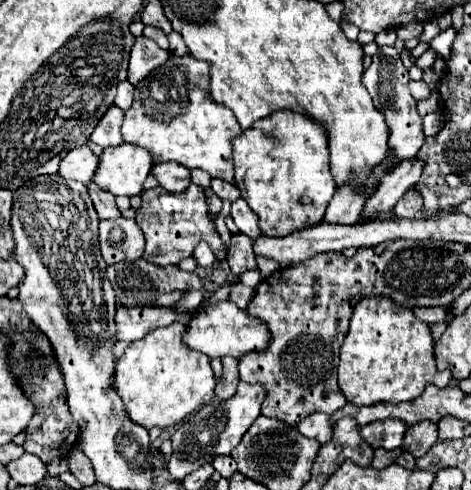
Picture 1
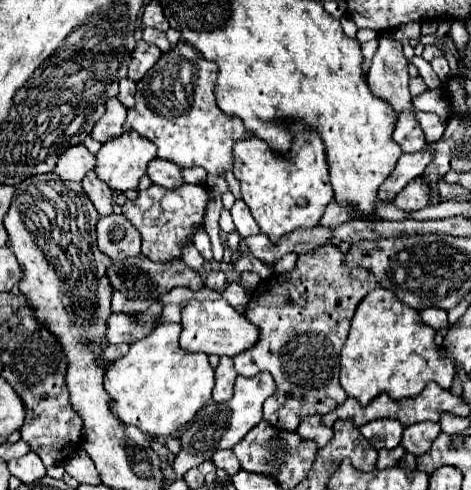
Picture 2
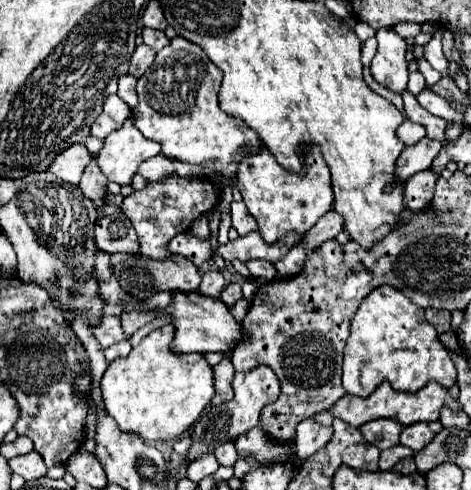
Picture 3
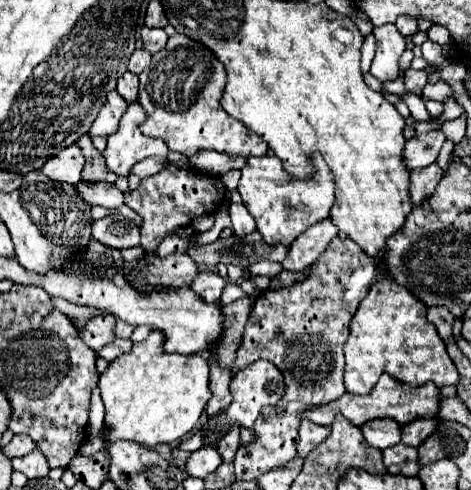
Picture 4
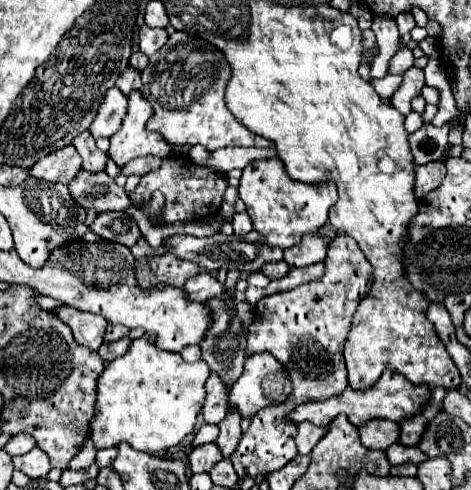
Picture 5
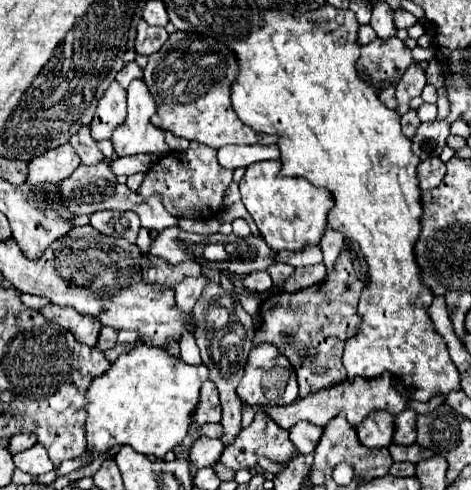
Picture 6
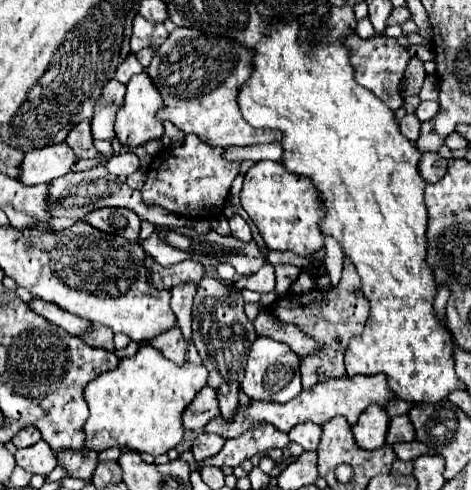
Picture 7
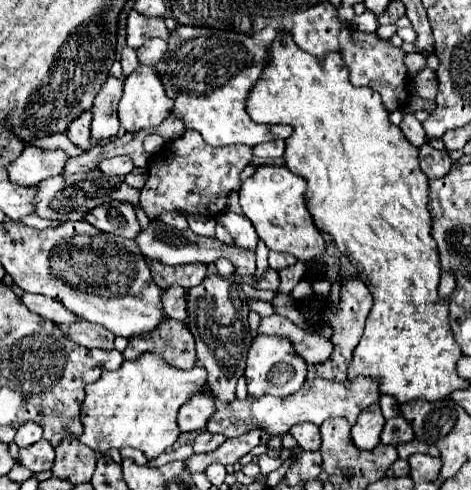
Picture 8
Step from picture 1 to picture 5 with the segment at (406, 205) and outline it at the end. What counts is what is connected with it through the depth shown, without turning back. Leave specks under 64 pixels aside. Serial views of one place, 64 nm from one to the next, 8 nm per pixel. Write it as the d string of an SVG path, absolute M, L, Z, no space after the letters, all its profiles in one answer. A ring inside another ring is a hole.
M436 160L432 164L424 164L424 166L416 166L414 168L416 174L416 184L414 184L414 194L418 200L422 200L428 192L432 192L436 186L442 184L444 176L446 176L446 166Z

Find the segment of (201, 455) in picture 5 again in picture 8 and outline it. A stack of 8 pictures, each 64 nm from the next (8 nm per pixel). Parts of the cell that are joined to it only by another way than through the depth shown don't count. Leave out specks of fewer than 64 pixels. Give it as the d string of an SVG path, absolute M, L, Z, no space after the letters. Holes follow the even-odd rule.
M202 430L202 432L196 436L196 440L194 440L192 446L194 446L194 452L196 452L196 454L204 454L204 452L216 450L224 440L226 440L226 436L216 436L216 434L210 434L210 432Z

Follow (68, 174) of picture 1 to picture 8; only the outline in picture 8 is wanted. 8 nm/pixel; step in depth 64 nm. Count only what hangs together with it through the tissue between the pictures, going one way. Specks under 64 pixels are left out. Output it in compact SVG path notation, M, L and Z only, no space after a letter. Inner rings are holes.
M26 146L12 166L8 166L10 180L20 186L36 186L50 176L58 176L64 170L68 154L64 150L44 150Z

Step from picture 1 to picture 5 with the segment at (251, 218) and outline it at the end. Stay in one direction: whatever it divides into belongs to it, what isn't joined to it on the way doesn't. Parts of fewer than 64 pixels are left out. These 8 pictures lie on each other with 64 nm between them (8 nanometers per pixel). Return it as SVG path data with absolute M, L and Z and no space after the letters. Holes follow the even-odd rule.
M236 212L234 214L234 220L232 220L232 226L234 226L234 234L236 236L244 236L252 230L252 220L246 212Z

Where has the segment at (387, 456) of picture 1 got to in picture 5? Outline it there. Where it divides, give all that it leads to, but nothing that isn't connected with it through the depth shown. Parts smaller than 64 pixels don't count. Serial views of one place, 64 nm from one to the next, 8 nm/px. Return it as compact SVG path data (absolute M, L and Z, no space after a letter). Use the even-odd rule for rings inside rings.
M392 444L390 448L386 448L386 456L390 464L404 464L412 462L416 465L425 460L417 460L417 454L420 454L418 446L402 446L402 444Z

